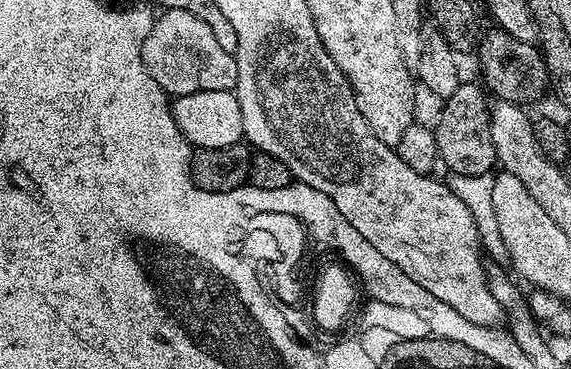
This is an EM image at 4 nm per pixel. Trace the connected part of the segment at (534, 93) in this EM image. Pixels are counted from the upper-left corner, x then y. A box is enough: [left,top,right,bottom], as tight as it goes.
[475,28,550,108]

